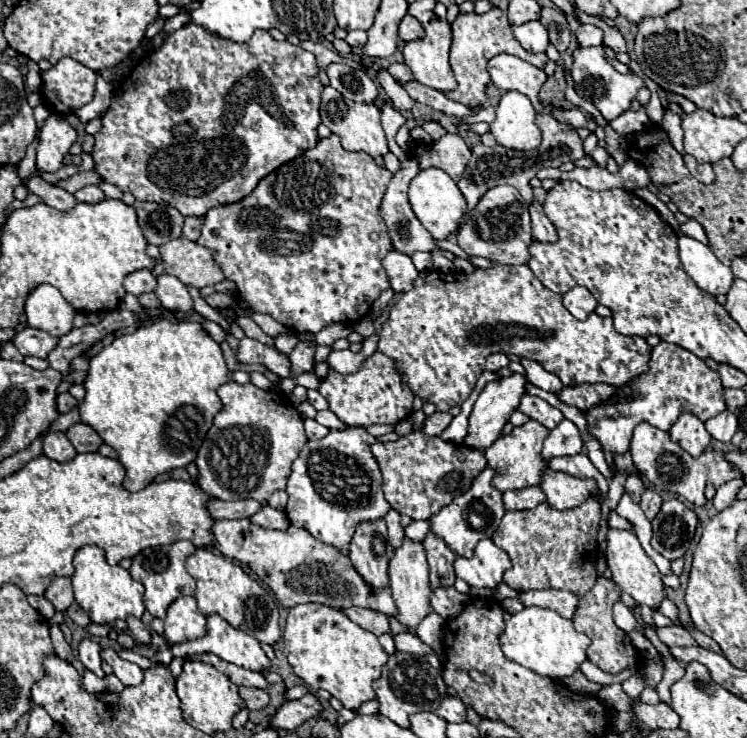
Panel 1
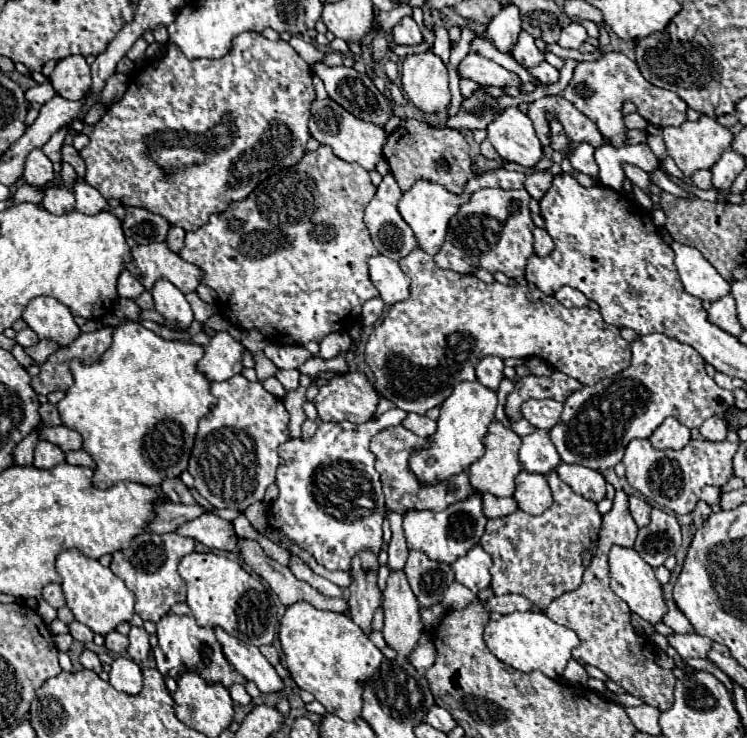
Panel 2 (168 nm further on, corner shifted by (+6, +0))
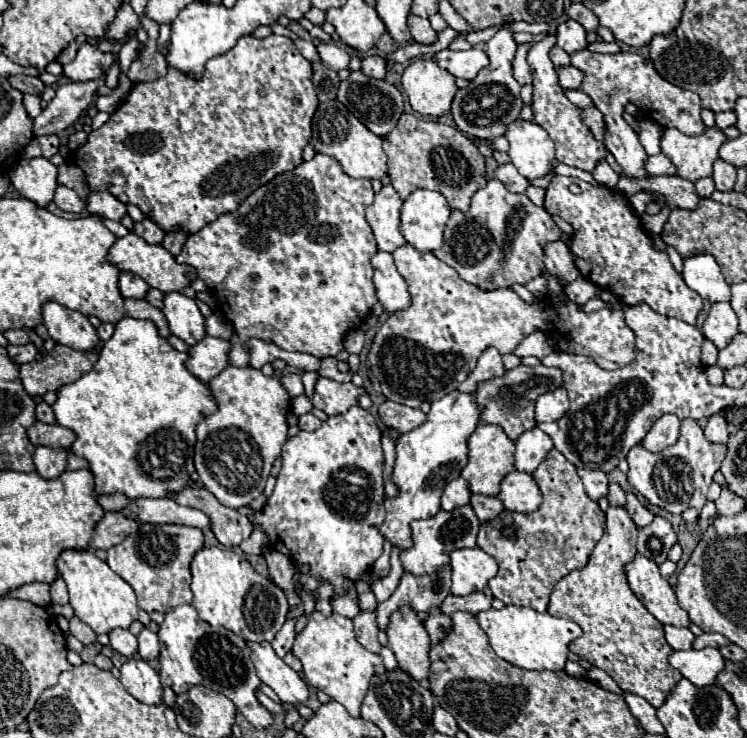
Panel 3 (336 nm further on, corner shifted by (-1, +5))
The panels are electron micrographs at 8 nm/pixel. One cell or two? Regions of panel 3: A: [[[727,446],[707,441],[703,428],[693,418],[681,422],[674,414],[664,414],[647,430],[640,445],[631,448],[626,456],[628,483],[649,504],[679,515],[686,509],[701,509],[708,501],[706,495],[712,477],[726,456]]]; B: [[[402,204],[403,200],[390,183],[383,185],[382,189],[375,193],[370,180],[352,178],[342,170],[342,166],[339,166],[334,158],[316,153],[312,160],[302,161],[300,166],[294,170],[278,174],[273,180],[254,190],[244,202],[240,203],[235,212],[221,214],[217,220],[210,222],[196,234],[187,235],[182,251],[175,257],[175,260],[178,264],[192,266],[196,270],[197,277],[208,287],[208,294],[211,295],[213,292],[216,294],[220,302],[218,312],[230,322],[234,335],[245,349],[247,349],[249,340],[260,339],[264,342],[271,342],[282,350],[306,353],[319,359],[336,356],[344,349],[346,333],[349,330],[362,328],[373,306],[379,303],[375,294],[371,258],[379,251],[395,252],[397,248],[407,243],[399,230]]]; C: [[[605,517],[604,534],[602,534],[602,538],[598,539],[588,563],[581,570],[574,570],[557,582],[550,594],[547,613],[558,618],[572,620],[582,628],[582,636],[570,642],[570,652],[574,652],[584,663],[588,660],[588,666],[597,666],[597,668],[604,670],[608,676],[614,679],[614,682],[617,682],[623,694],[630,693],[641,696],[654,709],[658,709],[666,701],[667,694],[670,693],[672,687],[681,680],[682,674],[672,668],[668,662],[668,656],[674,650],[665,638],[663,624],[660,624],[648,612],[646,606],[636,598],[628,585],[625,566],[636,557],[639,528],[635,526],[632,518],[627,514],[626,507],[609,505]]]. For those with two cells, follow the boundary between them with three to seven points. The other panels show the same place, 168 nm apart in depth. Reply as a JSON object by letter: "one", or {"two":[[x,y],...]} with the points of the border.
{"A":{"two":[[682,422],[677,439],[664,449],[650,452],[640,445]]},"B":{"two":[[375,193],[373,200],[365,208],[364,215],[373,233],[378,251]]},"C":"one"}

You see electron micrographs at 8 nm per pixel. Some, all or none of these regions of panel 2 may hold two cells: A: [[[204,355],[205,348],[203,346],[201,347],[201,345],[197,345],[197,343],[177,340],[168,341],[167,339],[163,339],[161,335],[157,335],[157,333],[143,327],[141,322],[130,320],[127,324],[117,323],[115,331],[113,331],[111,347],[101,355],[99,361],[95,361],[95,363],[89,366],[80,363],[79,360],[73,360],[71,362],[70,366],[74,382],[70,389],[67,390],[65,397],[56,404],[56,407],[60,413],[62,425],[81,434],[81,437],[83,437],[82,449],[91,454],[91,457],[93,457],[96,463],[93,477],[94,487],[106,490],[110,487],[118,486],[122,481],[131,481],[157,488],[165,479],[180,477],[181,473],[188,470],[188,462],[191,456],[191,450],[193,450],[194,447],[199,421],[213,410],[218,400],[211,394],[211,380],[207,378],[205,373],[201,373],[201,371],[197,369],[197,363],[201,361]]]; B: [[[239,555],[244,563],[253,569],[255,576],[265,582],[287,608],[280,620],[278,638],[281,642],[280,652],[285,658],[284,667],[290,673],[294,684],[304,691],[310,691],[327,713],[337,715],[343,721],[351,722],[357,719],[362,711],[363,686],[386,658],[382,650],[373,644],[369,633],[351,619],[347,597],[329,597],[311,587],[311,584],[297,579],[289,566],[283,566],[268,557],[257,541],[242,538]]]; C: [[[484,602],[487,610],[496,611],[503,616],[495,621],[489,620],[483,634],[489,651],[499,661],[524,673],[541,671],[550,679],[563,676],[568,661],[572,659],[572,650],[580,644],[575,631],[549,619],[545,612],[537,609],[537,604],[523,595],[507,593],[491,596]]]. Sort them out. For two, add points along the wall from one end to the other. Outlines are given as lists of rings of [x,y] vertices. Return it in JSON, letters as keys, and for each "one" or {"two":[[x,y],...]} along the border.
{"A":"one","B":{"two":[[286,606],[298,600],[303,600],[320,610],[331,610],[348,615]]},"C":{"two":[[538,610],[515,610],[502,615]]}}

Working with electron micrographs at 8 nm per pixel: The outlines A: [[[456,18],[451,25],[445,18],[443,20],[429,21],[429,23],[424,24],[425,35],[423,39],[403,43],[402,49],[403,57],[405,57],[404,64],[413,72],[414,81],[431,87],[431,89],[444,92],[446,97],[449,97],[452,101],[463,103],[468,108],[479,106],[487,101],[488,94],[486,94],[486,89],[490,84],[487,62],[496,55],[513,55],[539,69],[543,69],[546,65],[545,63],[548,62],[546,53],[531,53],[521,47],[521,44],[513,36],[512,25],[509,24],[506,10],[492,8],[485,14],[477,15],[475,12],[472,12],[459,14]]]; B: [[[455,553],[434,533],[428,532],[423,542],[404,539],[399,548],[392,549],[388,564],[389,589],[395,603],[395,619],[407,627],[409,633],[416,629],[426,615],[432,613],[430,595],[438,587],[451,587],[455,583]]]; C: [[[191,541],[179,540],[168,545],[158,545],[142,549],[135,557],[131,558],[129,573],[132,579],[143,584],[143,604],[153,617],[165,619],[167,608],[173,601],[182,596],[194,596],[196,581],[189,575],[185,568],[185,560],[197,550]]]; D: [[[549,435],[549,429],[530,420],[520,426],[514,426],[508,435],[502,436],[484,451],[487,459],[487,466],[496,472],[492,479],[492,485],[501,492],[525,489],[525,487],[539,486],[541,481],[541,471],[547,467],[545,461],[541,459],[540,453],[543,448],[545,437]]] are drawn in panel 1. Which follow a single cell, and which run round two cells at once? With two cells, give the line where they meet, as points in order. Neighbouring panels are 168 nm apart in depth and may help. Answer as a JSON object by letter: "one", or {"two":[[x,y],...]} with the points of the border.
{"A":{"two":[[451,25],[449,64],[457,86],[453,90],[444,92]]},"B":{"two":[[422,542],[428,565],[428,584],[431,590]]},"C":"one","D":"one"}

